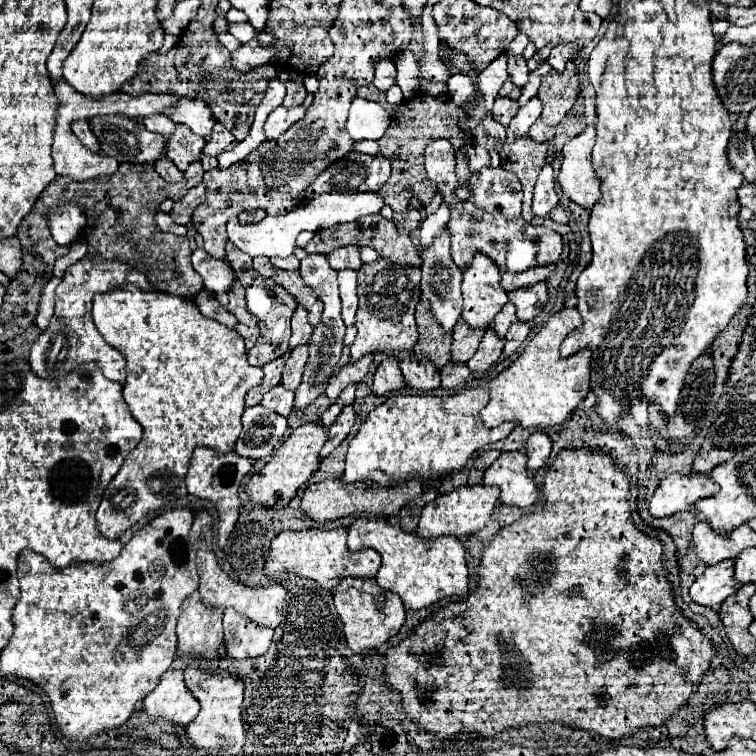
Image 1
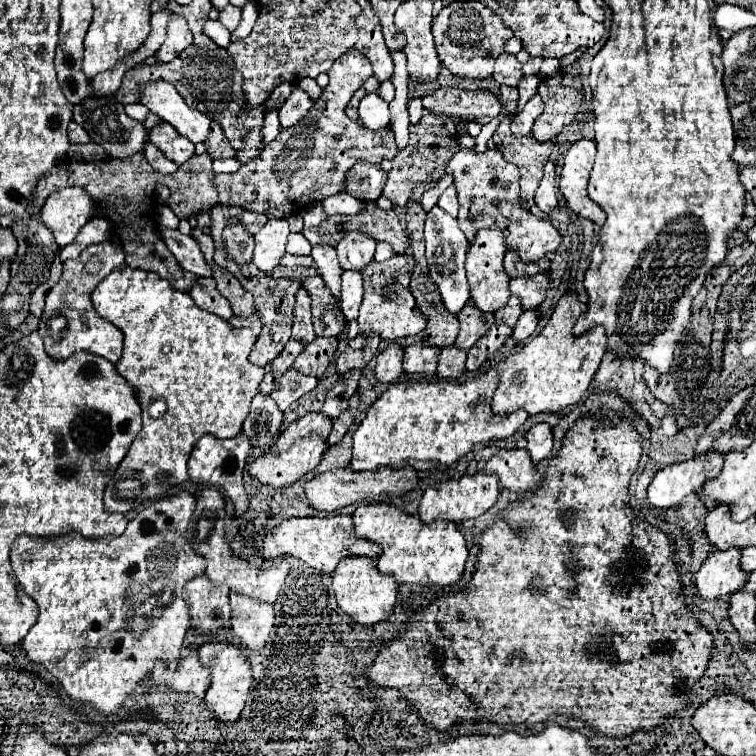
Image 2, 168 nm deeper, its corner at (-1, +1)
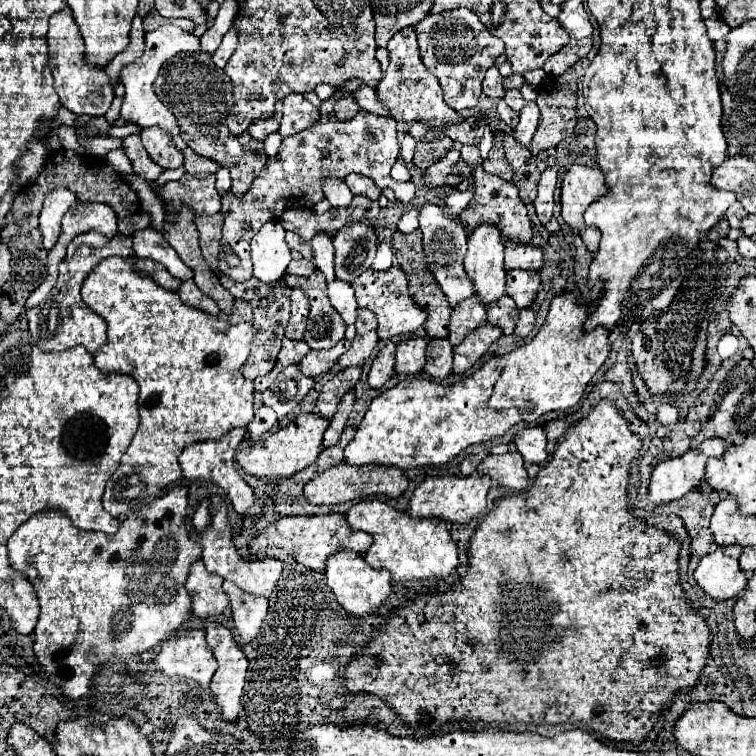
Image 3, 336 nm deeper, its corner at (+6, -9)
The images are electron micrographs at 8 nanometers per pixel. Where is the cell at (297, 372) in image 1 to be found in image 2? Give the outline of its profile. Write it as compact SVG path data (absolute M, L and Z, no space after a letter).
M317 337L295 359L293 367L303 375L321 377L325 373L325 369L329 367L337 349L339 349L339 339L337 337Z

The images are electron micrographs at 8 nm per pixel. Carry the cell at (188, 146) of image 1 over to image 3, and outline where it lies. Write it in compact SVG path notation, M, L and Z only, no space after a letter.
M156 127L142 129L142 145L152 157L152 161L158 163L162 169L176 169L184 163L182 153L172 147L172 143L168 143L168 135L164 135L164 131Z

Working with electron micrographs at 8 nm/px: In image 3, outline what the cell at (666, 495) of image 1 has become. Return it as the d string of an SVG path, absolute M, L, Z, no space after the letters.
M708 439L702 445L704 447L696 451L688 451L682 457L668 459L656 465L648 485L650 503L660 505L676 501L700 485L706 461L710 457L722 457L726 449L724 443L720 443L720 439Z

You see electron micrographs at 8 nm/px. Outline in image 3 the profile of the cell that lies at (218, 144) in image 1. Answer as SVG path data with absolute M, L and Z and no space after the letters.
M184 149L184 169L196 177L208 177L220 169L220 165L214 159L206 159L192 149Z

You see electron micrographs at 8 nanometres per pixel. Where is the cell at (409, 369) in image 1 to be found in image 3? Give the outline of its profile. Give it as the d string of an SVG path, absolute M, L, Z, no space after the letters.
M406 339L396 347L396 373L398 375L416 375L422 373L422 367L426 363L426 341Z

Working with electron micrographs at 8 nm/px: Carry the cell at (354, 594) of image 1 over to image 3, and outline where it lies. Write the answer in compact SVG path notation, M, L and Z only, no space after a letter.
M338 551L336 555L328 557L328 587L336 595L336 601L342 609L354 617L366 617L376 613L384 599L390 595L392 581L388 571L376 571L368 567L362 555L356 555L354 551Z

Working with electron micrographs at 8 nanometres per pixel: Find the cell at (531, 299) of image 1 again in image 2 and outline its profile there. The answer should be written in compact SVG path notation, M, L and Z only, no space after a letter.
M537 273L537 275L531 275L531 277L511 279L509 289L511 289L513 295L521 297L523 309L537 309L541 305L541 301L545 299L547 285L549 285L547 273Z

